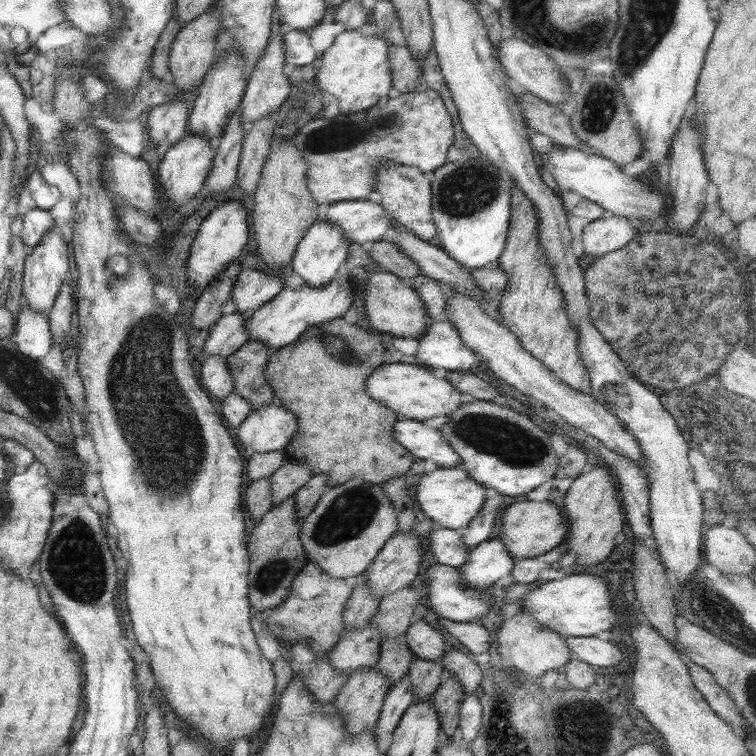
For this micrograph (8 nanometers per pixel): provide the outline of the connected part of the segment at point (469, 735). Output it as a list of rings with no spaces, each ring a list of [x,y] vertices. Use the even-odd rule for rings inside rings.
[[[471,694],[463,696],[459,706],[459,721],[453,738],[458,746],[465,748],[477,737],[481,727],[481,704],[475,694]]]

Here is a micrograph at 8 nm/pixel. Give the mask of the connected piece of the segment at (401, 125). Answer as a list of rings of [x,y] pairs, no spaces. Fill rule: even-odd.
[[[425,89],[421,92],[411,91],[408,93],[401,93],[401,95],[395,98],[389,98],[383,106],[373,105],[365,110],[355,113],[347,113],[346,115],[343,113],[338,113],[335,117],[332,117],[329,120],[315,119],[309,121],[307,124],[304,124],[301,128],[299,128],[299,130],[295,132],[294,136],[291,137],[293,145],[295,145],[295,148],[299,149],[299,152],[301,152],[301,157],[303,157],[303,159],[305,159],[305,163],[307,163],[307,170],[305,170],[305,185],[307,185],[307,191],[311,193],[311,197],[315,199],[317,219],[319,221],[323,221],[327,208],[329,208],[332,204],[341,201],[360,201],[367,198],[372,198],[373,174],[375,174],[375,170],[379,168],[379,164],[383,164],[383,162],[397,162],[397,164],[403,164],[403,166],[413,166],[415,168],[419,168],[419,170],[423,173],[434,171],[436,168],[439,168],[439,166],[443,166],[446,162],[445,153],[447,152],[447,148],[453,144],[453,139],[454,130],[452,127],[451,118],[449,113],[446,111],[444,102],[437,92],[433,92],[429,89]]]

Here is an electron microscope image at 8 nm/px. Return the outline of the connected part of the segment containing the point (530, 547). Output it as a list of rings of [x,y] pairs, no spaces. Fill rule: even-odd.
[[[521,501],[505,504],[501,519],[501,543],[505,545],[505,551],[514,558],[526,559],[537,557],[550,548],[565,541],[567,536],[567,521],[559,508],[549,501]]]

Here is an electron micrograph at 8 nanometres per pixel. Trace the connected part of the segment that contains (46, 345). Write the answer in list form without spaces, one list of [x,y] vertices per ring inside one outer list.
[[[22,300],[14,328],[12,341],[16,351],[31,360],[41,360],[47,354],[52,344],[47,316],[32,312],[24,306]]]

